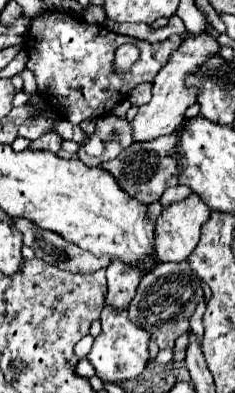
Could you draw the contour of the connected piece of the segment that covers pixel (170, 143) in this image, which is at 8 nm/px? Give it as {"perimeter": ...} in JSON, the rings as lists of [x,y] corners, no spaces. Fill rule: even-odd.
{"perimeter":[[[176,131],[160,139],[134,143],[128,149],[124,149],[116,159],[104,161],[102,169],[110,171],[118,179],[118,185],[126,189],[126,193],[134,195],[142,203],[154,203],[168,187],[178,185],[178,155],[176,155],[178,141],[180,141],[180,135]]]}

